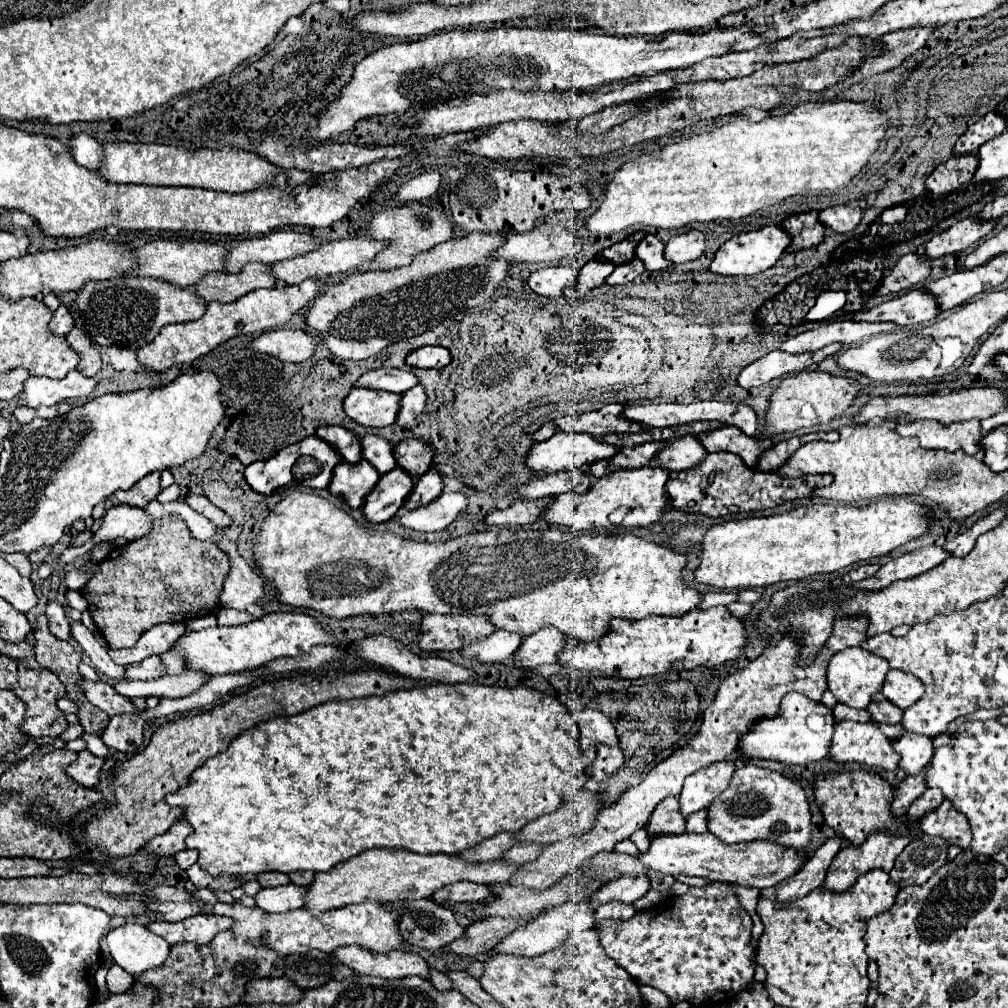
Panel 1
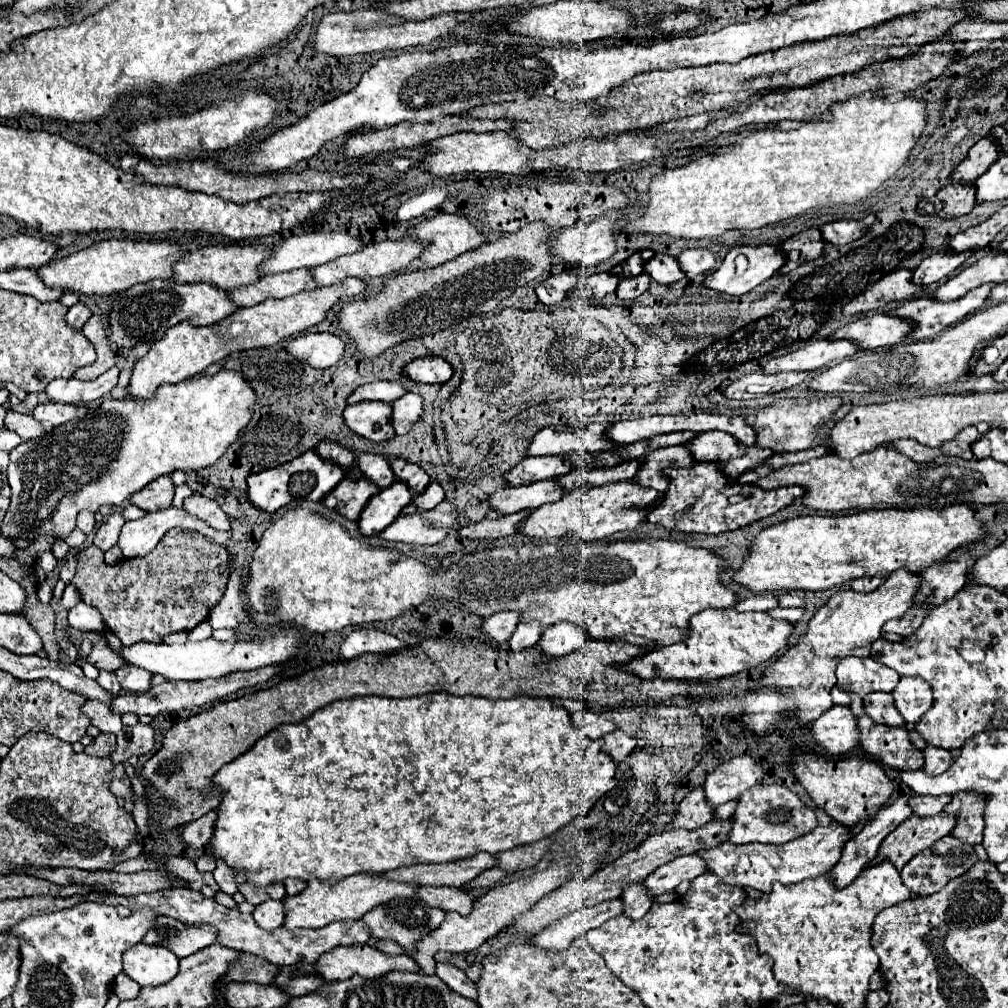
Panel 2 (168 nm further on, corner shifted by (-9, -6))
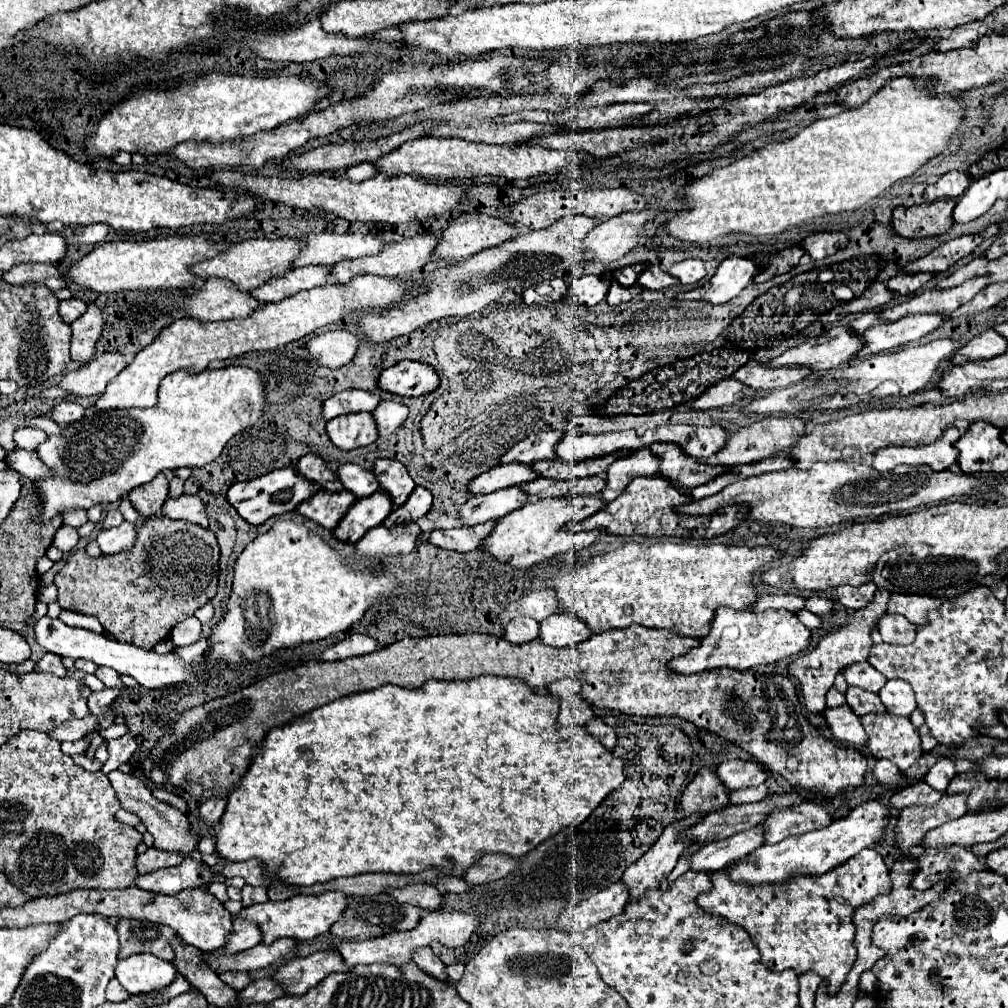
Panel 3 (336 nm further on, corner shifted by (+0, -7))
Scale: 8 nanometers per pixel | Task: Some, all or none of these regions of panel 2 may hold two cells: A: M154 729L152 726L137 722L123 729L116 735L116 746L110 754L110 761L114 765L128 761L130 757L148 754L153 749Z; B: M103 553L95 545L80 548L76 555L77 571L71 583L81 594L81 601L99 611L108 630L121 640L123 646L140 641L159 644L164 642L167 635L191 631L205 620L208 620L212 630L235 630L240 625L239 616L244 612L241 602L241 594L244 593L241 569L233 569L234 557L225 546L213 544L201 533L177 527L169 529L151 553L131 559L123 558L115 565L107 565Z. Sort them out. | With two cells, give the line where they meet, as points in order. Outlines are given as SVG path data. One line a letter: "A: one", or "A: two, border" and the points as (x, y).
A: one
B: two, border (233, 569), (229, 573), (224, 591), (208, 611), (207, 619)

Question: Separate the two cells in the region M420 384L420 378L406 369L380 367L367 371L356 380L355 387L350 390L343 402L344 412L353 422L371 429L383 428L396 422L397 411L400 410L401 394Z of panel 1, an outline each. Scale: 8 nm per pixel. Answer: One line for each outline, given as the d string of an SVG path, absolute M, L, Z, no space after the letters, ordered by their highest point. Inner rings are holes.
M380 367L367 371L356 380L355 387L367 387L367 389L388 391L389 393L404 394L420 384L420 378L406 369L391 369Z
M353 387L343 402L344 412L353 422L371 429L383 428L396 422L401 394Z

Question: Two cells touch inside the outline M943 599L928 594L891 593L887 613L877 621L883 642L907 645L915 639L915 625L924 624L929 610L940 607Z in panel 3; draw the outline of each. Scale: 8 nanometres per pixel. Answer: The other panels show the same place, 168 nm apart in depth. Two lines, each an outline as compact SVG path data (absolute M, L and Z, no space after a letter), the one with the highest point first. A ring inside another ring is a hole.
M891 593L887 613L900 614L914 625L924 624L929 610L940 607L943 599L928 594Z
M883 614L877 621L877 628L882 641L888 644L907 645L914 641L916 635L913 622L900 614Z

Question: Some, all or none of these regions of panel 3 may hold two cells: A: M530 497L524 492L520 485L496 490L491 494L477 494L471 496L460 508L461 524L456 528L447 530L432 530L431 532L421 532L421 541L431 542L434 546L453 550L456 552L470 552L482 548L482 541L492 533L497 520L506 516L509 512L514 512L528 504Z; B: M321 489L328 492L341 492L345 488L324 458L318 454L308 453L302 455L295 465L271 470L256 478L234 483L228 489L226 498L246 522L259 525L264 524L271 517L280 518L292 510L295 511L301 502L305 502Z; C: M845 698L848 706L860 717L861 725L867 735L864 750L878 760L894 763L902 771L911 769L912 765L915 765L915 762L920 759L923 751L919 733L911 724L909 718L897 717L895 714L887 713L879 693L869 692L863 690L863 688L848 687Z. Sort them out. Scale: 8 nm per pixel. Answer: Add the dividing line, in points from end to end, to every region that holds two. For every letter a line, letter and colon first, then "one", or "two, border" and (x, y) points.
A: two, border (496, 521), (491, 519), (471, 526), (462, 525)
B: two, border (295, 465), (305, 477), (314, 481), (321, 488)
C: two, border (887, 713), (865, 713), (860, 717)

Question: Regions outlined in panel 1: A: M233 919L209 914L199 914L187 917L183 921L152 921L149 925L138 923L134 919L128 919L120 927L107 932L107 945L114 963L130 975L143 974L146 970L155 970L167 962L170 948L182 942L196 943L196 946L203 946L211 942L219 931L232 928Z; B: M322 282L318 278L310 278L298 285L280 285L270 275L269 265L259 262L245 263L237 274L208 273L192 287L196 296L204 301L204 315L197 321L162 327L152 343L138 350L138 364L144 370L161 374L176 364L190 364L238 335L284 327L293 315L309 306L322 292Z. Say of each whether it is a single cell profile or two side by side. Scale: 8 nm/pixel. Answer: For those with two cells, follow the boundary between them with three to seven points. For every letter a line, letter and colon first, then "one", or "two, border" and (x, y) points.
A: two, border (147, 926), (153, 933), (162, 937), (171, 945)
B: two, border (279, 285), (269, 288), (256, 288), (232, 302), (213, 301), (205, 304)

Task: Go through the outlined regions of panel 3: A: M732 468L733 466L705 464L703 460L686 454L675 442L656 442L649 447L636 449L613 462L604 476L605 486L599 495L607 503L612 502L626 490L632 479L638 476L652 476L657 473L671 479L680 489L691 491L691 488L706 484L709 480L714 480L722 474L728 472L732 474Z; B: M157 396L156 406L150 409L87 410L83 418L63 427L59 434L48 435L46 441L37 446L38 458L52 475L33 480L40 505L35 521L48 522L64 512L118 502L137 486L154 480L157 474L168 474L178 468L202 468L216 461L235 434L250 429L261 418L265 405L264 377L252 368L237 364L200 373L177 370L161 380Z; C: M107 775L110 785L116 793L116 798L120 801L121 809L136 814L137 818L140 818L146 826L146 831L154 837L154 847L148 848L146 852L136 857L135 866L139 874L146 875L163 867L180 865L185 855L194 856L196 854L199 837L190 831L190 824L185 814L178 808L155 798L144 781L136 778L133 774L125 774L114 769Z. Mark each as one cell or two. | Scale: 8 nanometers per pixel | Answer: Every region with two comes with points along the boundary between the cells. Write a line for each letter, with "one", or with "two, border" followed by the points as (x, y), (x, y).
A: two, border (648, 447), (660, 459), (658, 472)
B: one
C: two, border (154, 847), (167, 851), (177, 851), (183, 856)

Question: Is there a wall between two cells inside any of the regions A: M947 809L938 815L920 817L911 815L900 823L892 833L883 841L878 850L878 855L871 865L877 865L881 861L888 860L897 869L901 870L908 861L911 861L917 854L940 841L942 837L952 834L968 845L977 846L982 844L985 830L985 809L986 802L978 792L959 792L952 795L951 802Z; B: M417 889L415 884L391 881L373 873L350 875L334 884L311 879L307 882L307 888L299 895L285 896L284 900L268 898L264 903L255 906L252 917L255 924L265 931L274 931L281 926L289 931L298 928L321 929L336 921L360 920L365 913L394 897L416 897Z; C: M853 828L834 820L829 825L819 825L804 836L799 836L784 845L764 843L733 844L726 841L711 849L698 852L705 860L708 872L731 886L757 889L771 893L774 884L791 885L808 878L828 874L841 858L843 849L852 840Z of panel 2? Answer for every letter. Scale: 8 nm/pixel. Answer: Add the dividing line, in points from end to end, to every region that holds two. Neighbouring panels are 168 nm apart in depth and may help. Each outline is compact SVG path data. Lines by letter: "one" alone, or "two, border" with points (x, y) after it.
A: two, border (949, 810), (952, 809), (957, 814), (952, 833)
B: two, border (283, 900), (284, 918), (282, 926)
C: one

